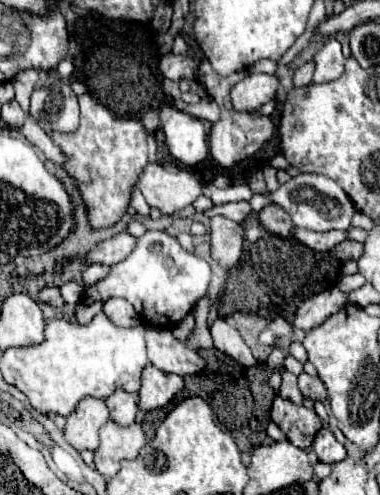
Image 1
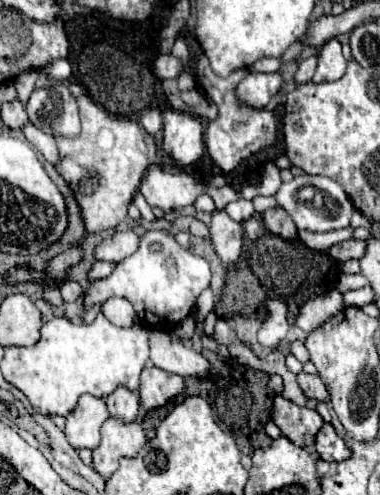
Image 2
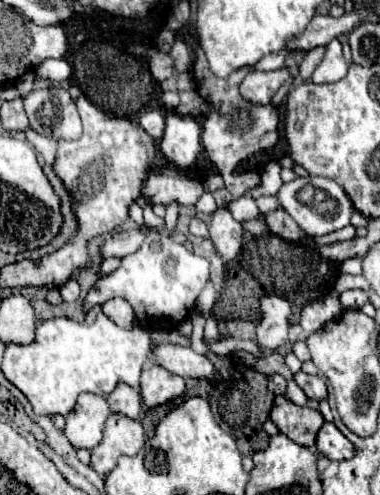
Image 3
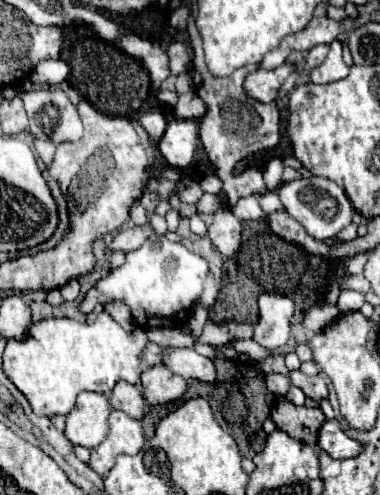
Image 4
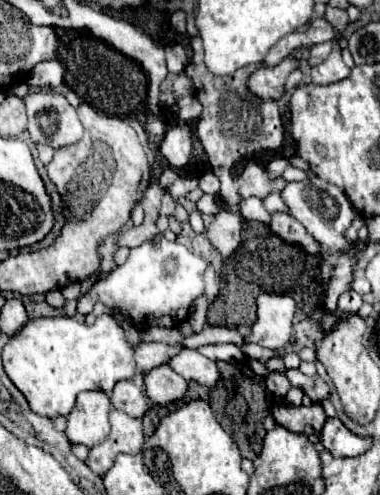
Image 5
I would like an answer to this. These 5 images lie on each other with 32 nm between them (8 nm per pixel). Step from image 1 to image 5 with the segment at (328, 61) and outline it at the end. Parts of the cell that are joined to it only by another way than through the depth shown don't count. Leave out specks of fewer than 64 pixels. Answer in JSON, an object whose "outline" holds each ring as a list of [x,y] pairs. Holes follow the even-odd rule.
{"outline":[[[337,43],[334,44],[326,64],[320,64],[320,68],[316,68],[316,78],[314,84],[324,86],[324,84],[334,84],[340,82],[344,78],[350,76],[350,68],[342,62],[342,54]]]}

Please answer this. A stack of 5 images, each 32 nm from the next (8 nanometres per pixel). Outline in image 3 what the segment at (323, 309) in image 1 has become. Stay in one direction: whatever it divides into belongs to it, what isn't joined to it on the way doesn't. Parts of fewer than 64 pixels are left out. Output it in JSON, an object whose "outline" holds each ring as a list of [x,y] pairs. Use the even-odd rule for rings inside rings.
{"outline":[[[326,296],[324,300],[316,300],[302,310],[299,324],[308,332],[318,332],[328,320],[340,316],[340,312],[340,300]]]}

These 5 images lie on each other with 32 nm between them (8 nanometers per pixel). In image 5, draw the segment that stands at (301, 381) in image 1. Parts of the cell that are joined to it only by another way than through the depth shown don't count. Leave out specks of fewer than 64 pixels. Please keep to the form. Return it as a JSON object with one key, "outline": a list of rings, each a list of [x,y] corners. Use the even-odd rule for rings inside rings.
{"outline":[[[288,368],[284,374],[286,374],[286,378],[292,382],[292,386],[302,388],[304,394],[308,394],[312,402],[322,402],[322,400],[328,398],[328,394],[330,394],[328,384],[326,384],[320,376],[310,378],[310,376],[304,376],[300,370],[294,370],[294,368]]]}

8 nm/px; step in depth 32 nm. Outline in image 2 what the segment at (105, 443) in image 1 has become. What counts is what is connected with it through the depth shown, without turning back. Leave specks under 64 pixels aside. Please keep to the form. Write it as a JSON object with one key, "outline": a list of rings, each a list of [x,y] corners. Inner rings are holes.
{"outline":[[[108,418],[102,426],[102,442],[92,450],[94,470],[102,478],[110,478],[122,456],[134,458],[146,444],[144,430],[138,422],[122,422],[120,418]]]}

